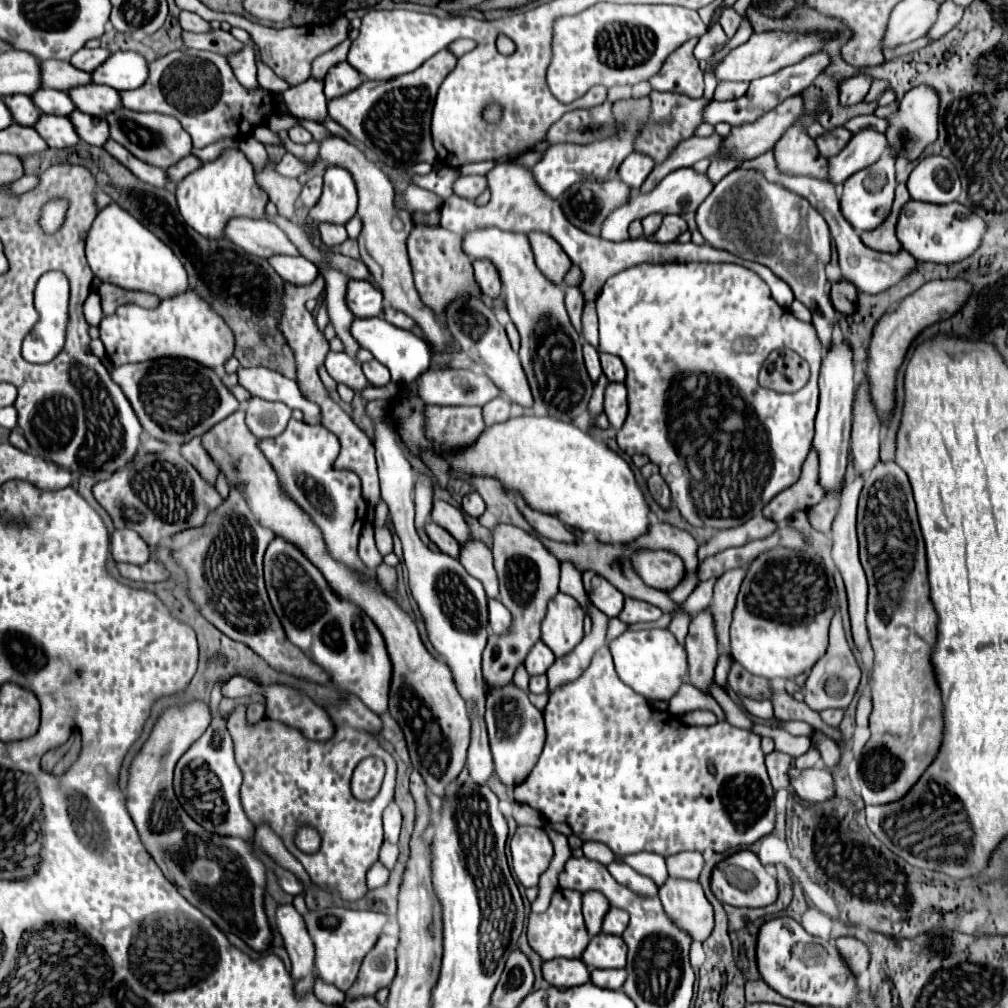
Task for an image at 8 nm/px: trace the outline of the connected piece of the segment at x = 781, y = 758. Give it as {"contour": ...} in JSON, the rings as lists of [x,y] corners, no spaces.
{"contour":[[[772,752],[772,754],[766,756],[766,766],[768,766],[768,774],[770,774],[774,790],[788,790],[788,792],[792,792],[790,782],[786,778],[786,770],[792,766],[792,762],[794,762],[792,756],[782,754],[782,752]]]}

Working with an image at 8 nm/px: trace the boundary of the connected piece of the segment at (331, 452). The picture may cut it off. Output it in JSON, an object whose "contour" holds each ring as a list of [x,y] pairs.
{"contour":[[[292,418],[280,436],[260,440],[260,450],[278,474],[283,492],[320,528],[328,554],[354,572],[366,572],[366,566],[356,552],[358,536],[366,520],[366,502],[362,498],[360,478],[352,470],[340,470],[340,474],[334,470],[340,452],[338,438],[330,430],[324,430],[324,426],[310,426]]]}

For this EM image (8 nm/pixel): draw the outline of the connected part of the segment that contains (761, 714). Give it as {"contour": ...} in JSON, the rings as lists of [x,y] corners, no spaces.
{"contour":[[[742,698],[746,710],[754,716],[754,718],[760,718],[760,720],[770,720],[774,718],[774,708],[772,708],[772,702],[770,700],[750,700],[750,698]]]}

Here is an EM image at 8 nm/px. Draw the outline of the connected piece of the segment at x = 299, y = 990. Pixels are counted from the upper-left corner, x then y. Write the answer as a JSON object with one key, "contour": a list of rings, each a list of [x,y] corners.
{"contour":[[[286,904],[278,908],[278,928],[292,960],[290,974],[296,978],[294,992],[298,996],[308,994],[312,992],[318,974],[314,966],[314,942],[306,930],[306,922],[292,904]]]}

